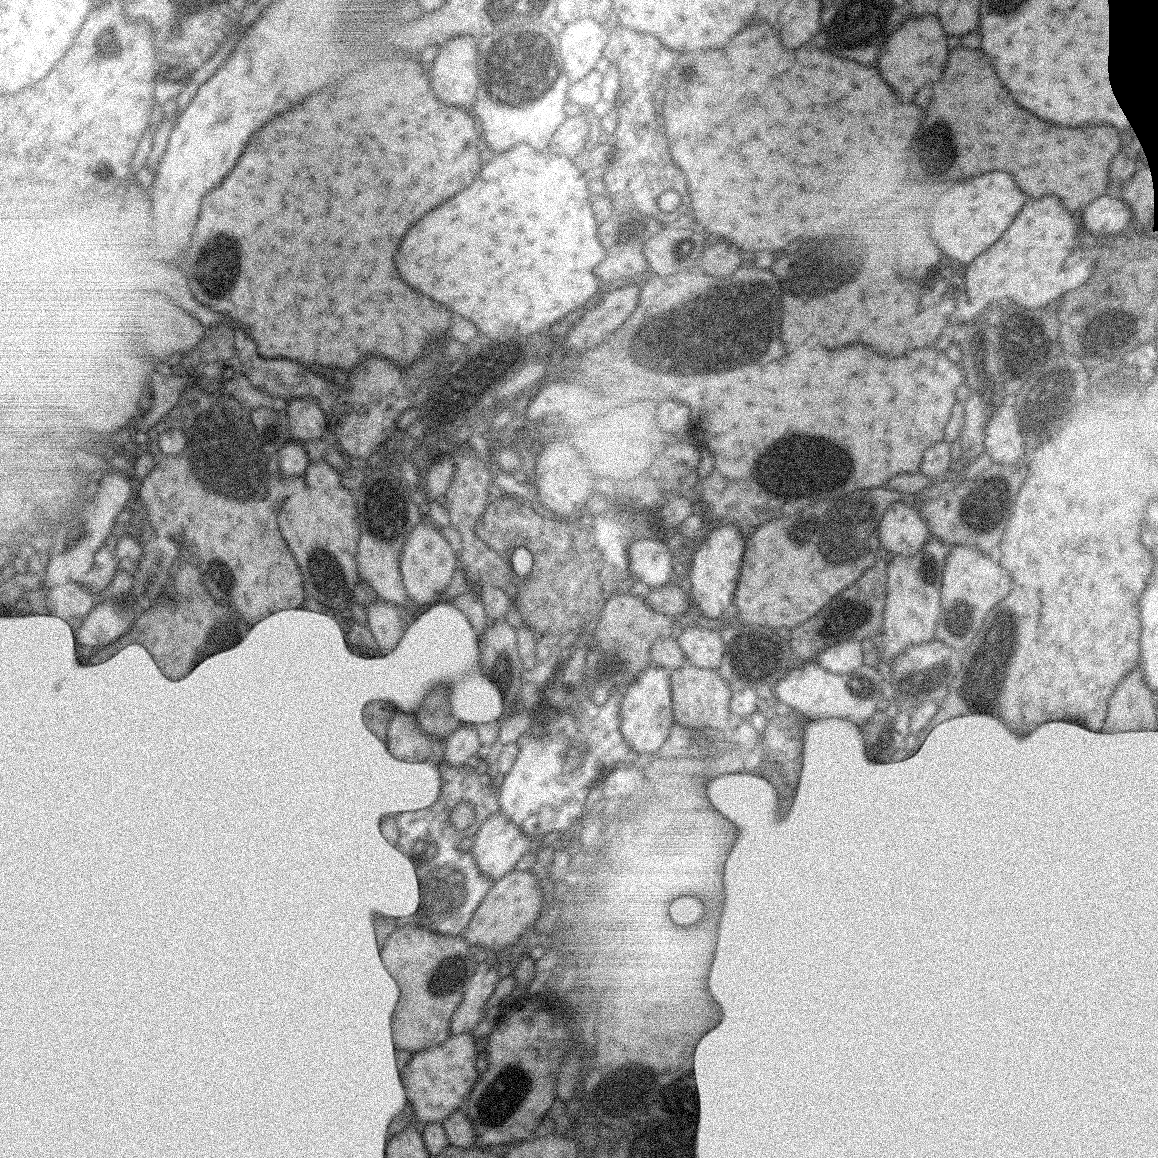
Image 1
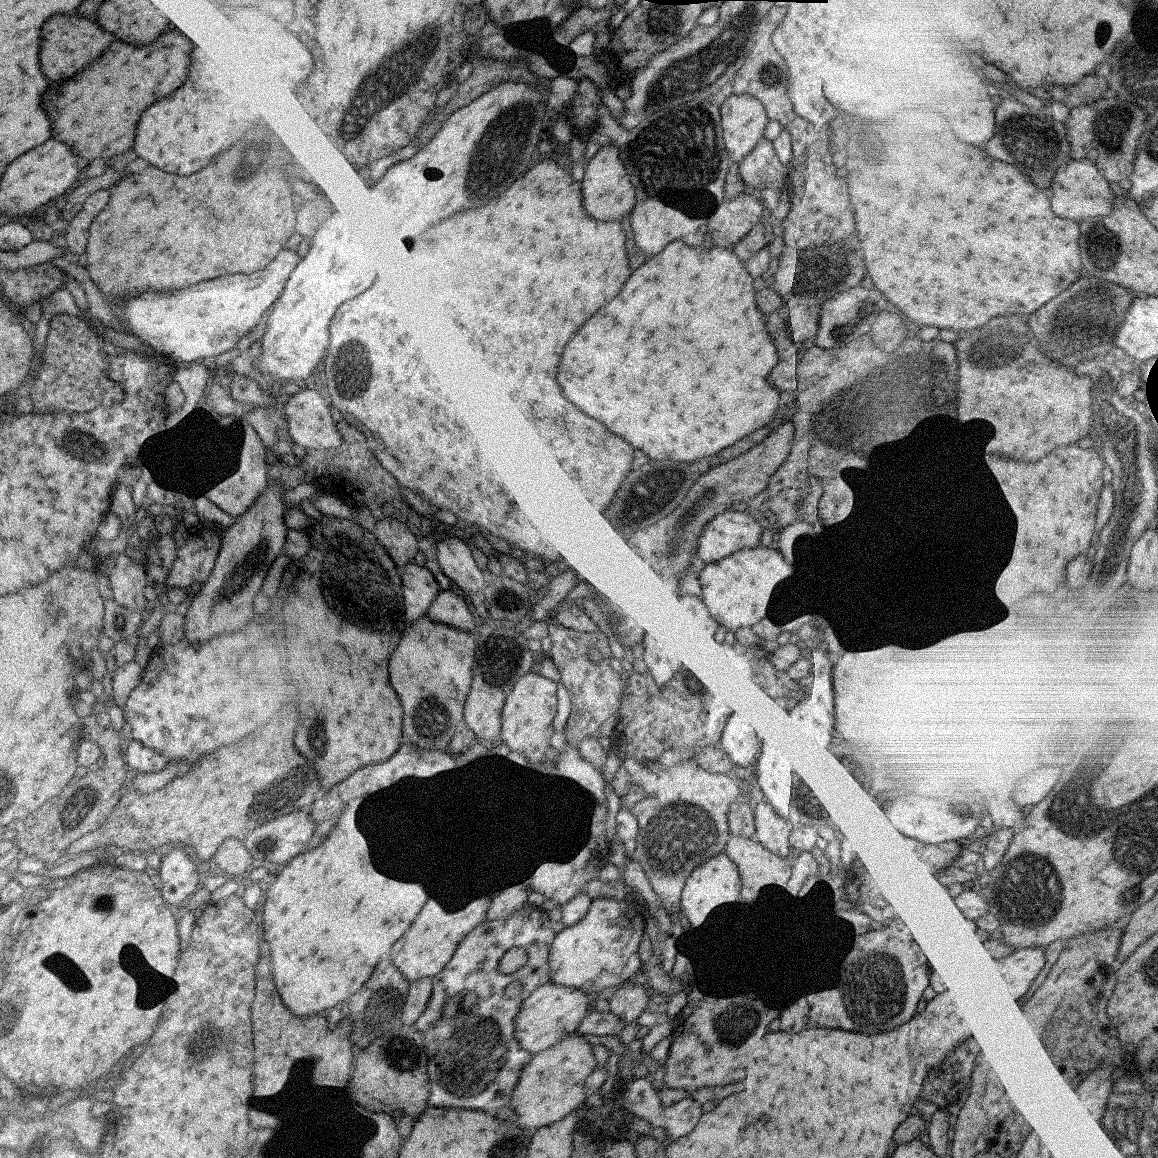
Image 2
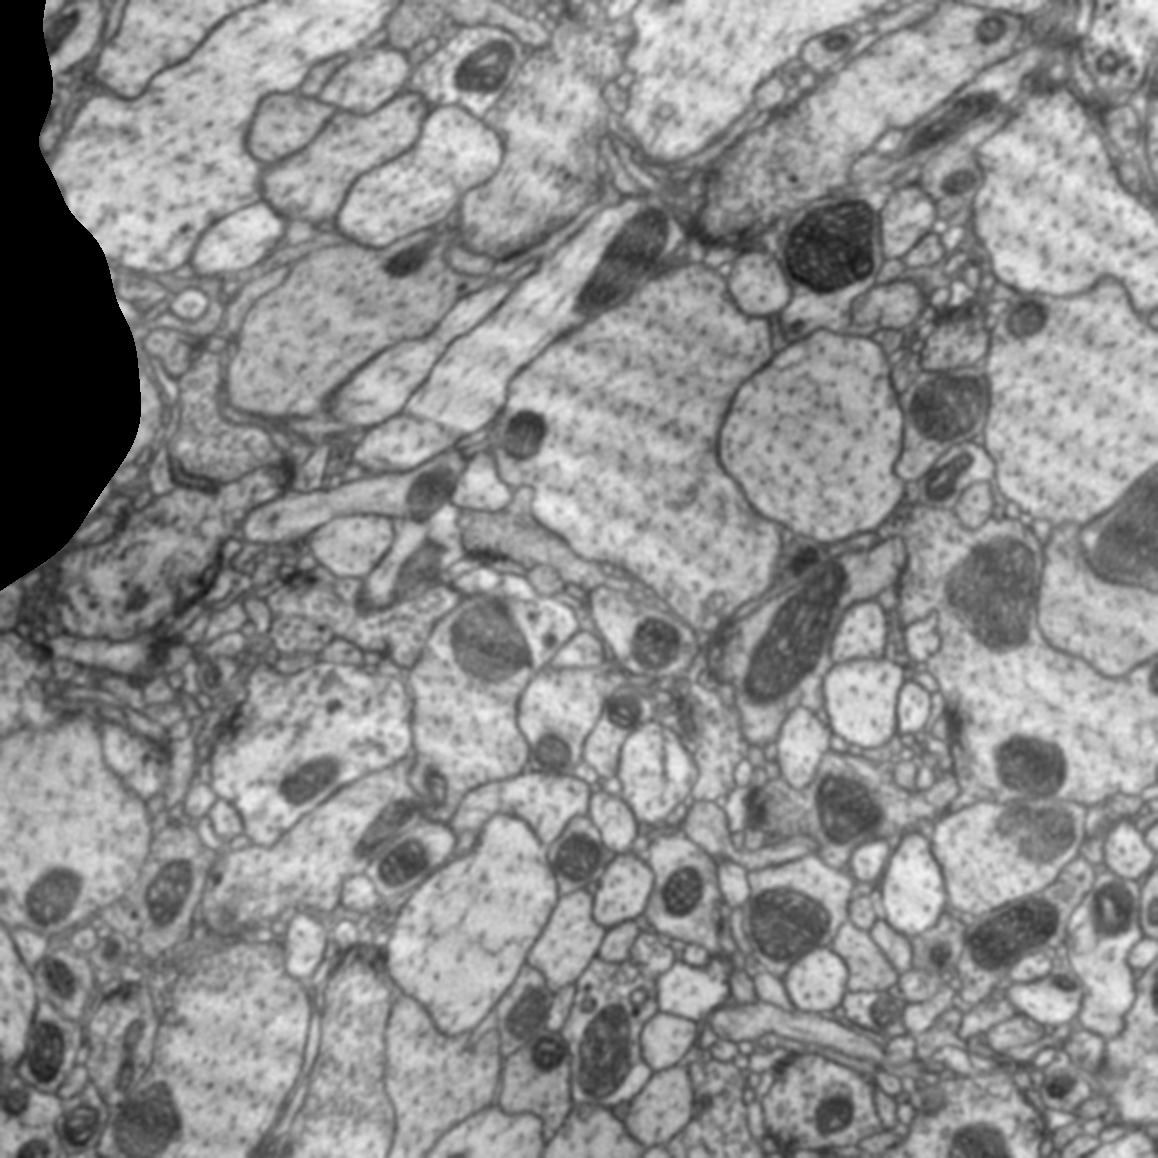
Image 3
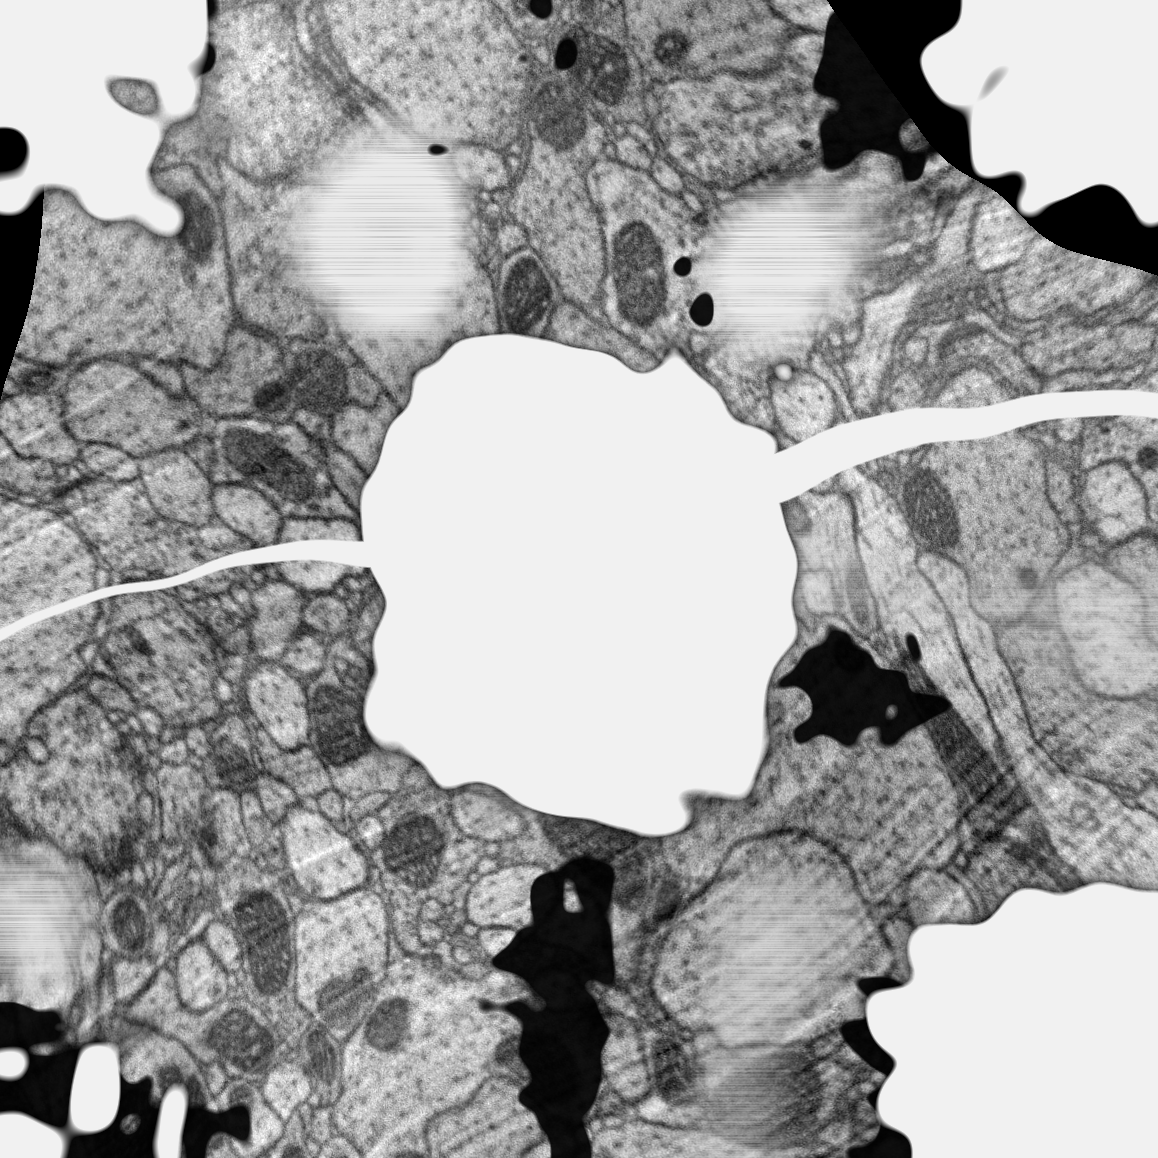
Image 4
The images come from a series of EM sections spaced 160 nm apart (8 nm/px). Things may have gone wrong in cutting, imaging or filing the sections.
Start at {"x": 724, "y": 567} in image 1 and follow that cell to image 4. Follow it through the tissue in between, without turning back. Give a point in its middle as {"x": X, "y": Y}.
{"x": 324, "y": 861}

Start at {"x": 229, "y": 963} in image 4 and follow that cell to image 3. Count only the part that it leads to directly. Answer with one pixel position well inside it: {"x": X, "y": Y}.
{"x": 1033, "y": 967}

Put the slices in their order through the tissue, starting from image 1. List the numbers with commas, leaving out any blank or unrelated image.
1, 2, 3, 4

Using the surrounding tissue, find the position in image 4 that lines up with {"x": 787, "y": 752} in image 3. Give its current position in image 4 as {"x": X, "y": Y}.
{"x": 507, "y": 815}

